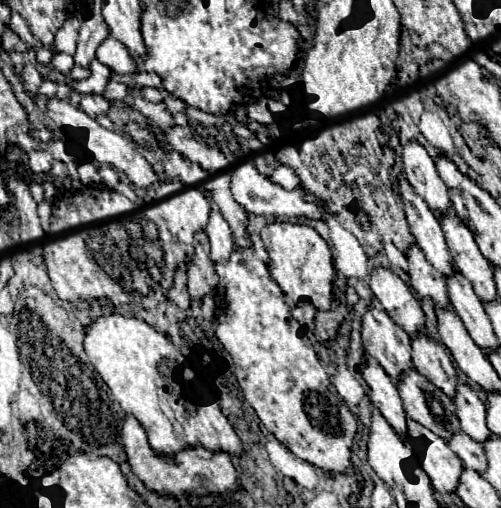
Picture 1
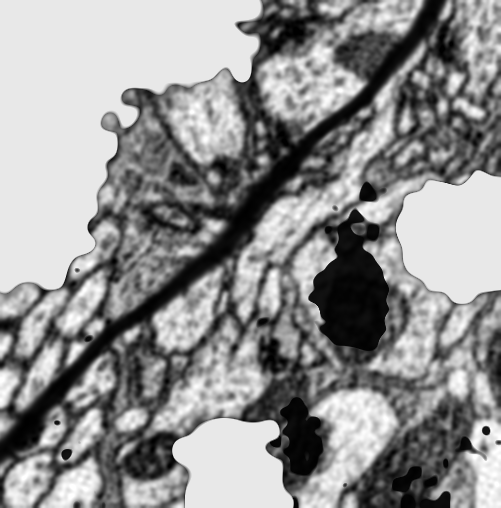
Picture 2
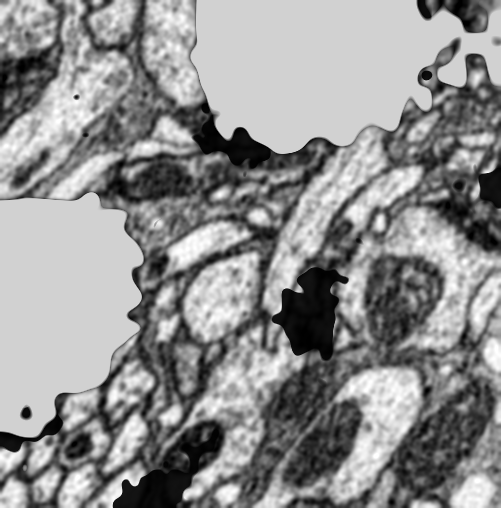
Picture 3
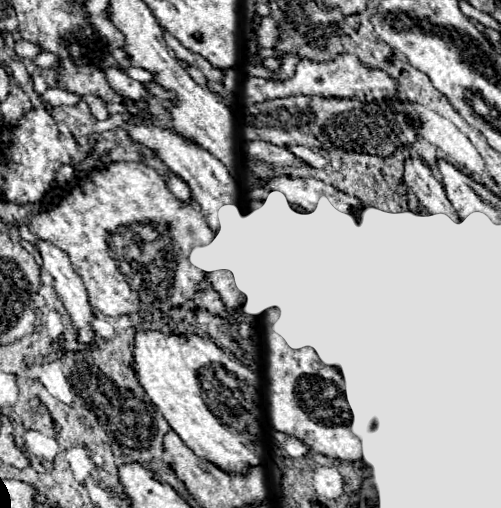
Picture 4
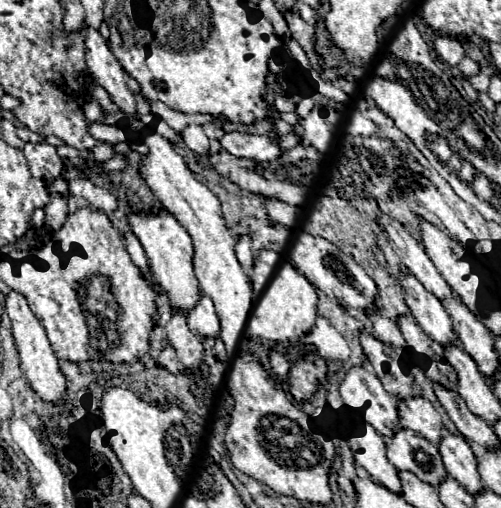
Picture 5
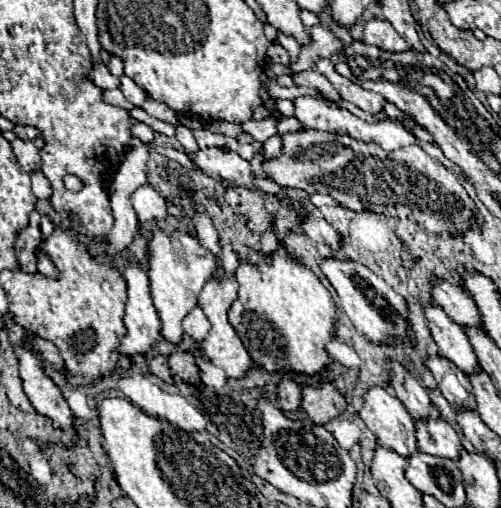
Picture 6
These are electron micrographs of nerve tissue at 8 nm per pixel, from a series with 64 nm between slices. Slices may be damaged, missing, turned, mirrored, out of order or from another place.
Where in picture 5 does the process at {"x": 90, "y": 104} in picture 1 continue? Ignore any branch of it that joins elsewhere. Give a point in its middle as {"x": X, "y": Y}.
{"x": 105, "y": 134}

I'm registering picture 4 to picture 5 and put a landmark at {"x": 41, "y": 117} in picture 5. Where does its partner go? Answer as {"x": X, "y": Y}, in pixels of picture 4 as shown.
{"x": 71, "y": 74}

